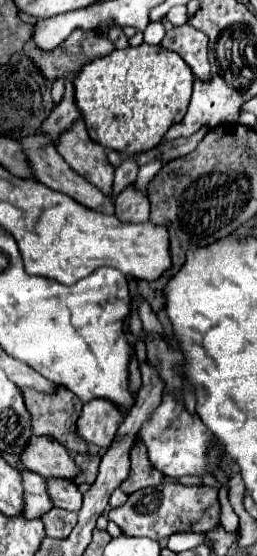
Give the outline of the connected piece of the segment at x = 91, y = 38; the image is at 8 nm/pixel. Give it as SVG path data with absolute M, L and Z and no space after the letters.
M75 31L51 51L31 49L27 55L41 67L47 79L75 75L83 65L111 53L113 43L99 31Z

